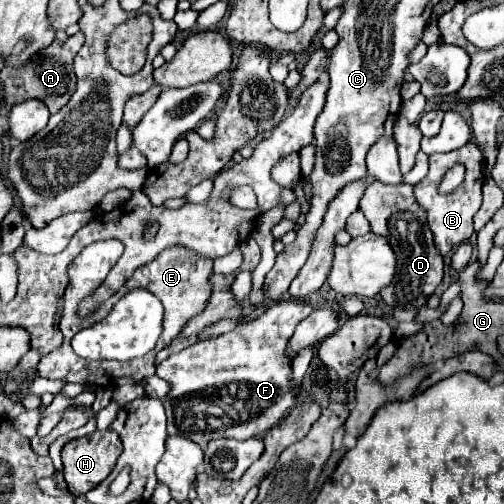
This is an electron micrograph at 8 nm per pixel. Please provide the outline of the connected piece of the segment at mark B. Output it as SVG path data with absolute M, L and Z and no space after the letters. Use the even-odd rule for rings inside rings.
M471 141L465 143L461 149L455 149L451 153L435 153L429 157L429 173L421 183L415 185L415 199L427 211L427 223L435 235L435 247L441 255L459 247L461 243L465 243L473 235L473 215L481 207L483 181L485 181L485 175L481 171L481 149ZM459 161L465 161L465 167L467 167L463 185L457 191L453 191L451 195L439 195L437 187L439 187L445 171Z

